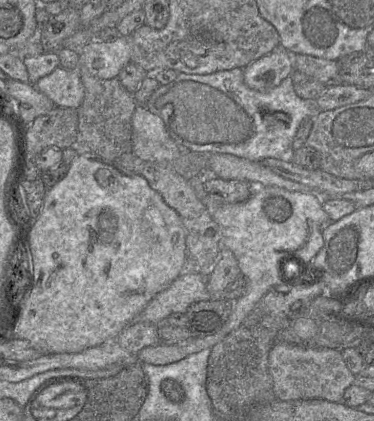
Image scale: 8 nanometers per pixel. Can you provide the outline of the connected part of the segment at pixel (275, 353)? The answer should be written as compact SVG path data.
M276 341L269 352L269 373L277 400L295 401L322 399L342 402L345 390L354 383L355 376L345 364L341 351L310 348Z

